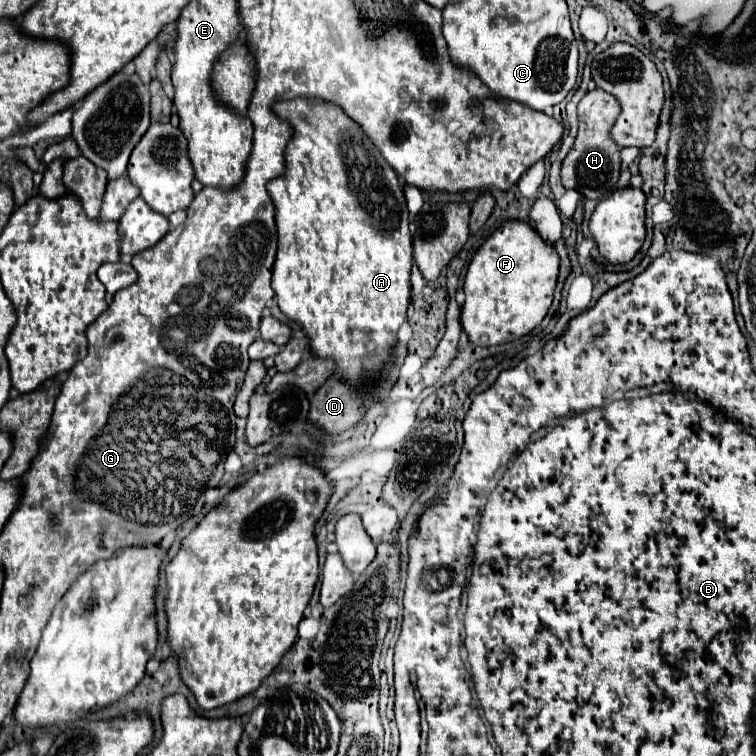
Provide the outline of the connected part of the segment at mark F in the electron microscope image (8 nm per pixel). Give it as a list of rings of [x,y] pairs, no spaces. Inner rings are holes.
[[[524,221],[502,223],[474,253],[464,277],[466,303],[460,323],[468,339],[480,347],[510,343],[530,333],[546,317],[558,281],[560,257],[536,229]]]

